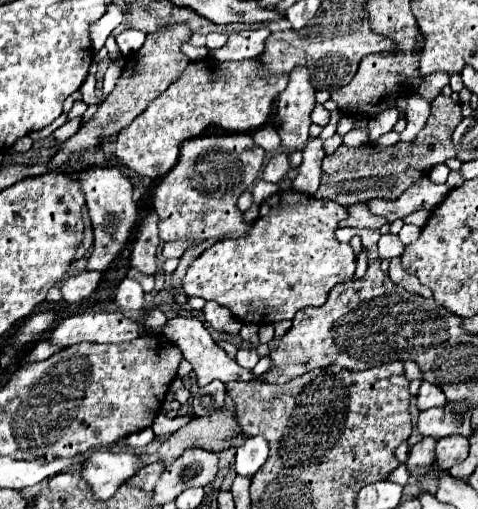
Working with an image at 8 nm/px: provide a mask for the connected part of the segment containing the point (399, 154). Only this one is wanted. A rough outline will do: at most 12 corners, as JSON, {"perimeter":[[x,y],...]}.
{"perimeter":[[432,102],[414,142],[382,152],[342,144],[322,160],[316,198],[342,206],[398,198],[432,166],[456,158],[462,120]]}

